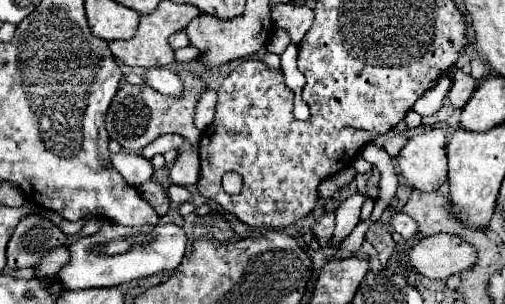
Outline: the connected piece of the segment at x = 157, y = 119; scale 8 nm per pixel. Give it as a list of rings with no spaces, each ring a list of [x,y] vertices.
[[[188,69],[176,71],[180,81],[184,83],[184,91],[180,97],[168,97],[160,91],[148,87],[148,85],[124,85],[118,89],[114,101],[110,103],[110,109],[106,113],[106,129],[110,139],[118,141],[120,147],[128,153],[140,153],[148,143],[158,139],[166,133],[178,133],[190,141],[190,145],[200,145],[200,131],[194,125],[194,109],[202,93],[206,91],[204,81],[198,73],[192,73]]]

